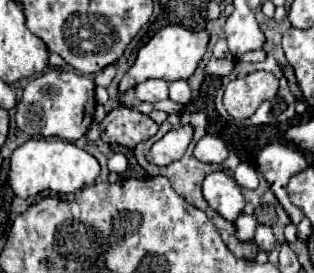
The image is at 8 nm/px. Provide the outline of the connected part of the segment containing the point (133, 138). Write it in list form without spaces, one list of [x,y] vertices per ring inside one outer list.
[[[127,108],[111,110],[101,122],[103,134],[101,140],[109,144],[123,144],[127,148],[135,148],[139,142],[149,140],[157,134],[157,124],[145,114],[133,114]]]

